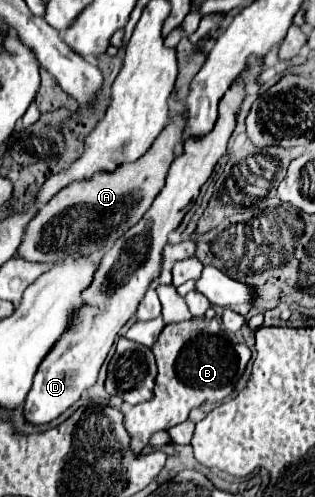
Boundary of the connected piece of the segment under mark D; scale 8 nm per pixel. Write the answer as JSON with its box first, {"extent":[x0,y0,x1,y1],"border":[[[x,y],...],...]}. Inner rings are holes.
{"extent":[23,59,263,425],"border":[[[253,59],[251,67],[221,99],[219,119],[211,135],[207,135],[207,139],[201,139],[201,143],[187,143],[187,147],[183,147],[183,155],[177,155],[175,161],[171,163],[171,169],[165,179],[165,187],[159,191],[149,211],[143,215],[143,219],[137,225],[133,225],[123,237],[119,237],[113,243],[113,247],[101,257],[99,271],[95,273],[95,283],[91,283],[87,295],[83,295],[83,299],[87,299],[87,311],[83,311],[79,319],[75,319],[75,327],[71,327],[71,331],[67,331],[67,335],[59,339],[55,351],[51,351],[51,355],[43,359],[39,371],[33,377],[33,387],[23,407],[27,423],[31,425],[51,423],[61,413],[65,413],[75,401],[79,401],[85,389],[95,385],[97,373],[119,329],[133,317],[149,283],[157,279],[161,273],[163,247],[167,245],[167,235],[179,227],[181,219],[197,199],[203,183],[211,177],[217,159],[225,155],[227,141],[235,129],[235,113],[239,111],[239,105],[245,97],[245,85],[249,81],[257,81],[261,69],[263,65]]]}

